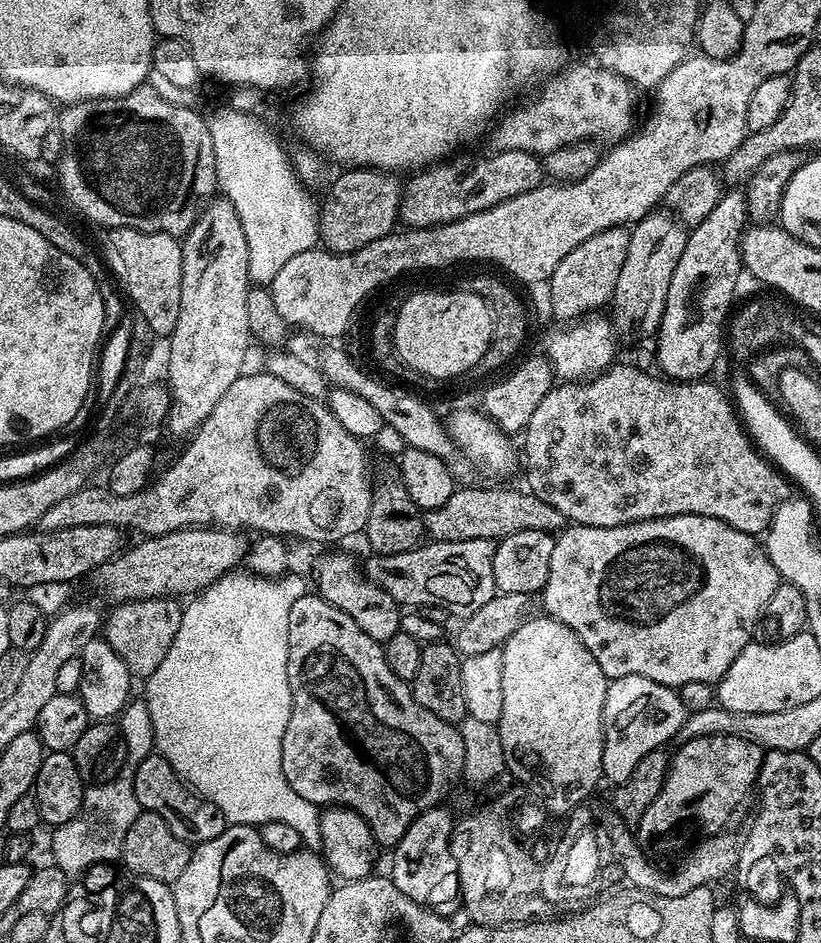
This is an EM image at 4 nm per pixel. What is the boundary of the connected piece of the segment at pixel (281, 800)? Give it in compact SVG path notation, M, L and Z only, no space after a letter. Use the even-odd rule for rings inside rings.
M233 570L228 574L232 580L221 578L224 584L215 580L183 605L182 622L170 650L166 650L166 658L146 678L148 689L142 696L148 703L153 723L155 751L170 762L185 784L214 802L228 824L259 826L275 820L286 822L286 826L298 830L301 841L309 849L323 849L321 809L294 794L282 774L282 738L292 709L288 681L290 606L305 595L304 580L285 574L268 583L268 636L264 636L264 600L248 600L248 584L244 584L253 573ZM248 664L268 664L268 680L248 680Z

